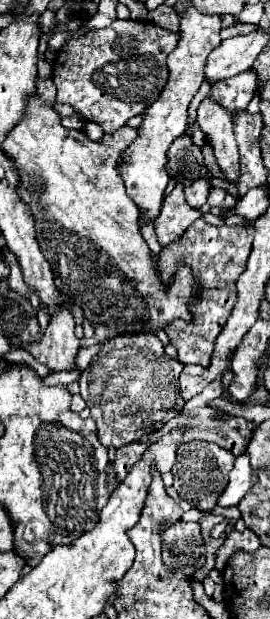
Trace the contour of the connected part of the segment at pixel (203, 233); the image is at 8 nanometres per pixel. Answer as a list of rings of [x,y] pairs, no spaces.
[[[198,219],[186,229],[186,233],[178,241],[170,243],[160,251],[162,275],[170,277],[172,269],[186,263],[194,269],[194,275],[204,287],[198,303],[192,307],[192,323],[184,325],[184,321],[174,321],[164,329],[170,337],[170,343],[178,349],[178,359],[182,363],[198,363],[208,367],[210,355],[214,351],[214,341],[222,331],[232,307],[236,305],[236,279],[244,273],[246,259],[252,251],[252,239],[252,227],[214,227],[208,225],[204,219]]]

